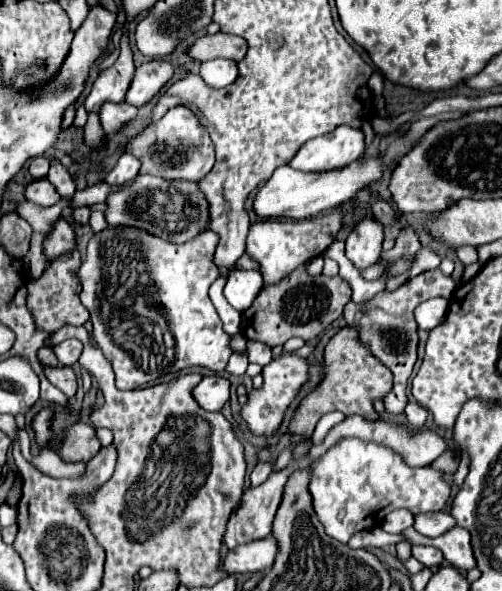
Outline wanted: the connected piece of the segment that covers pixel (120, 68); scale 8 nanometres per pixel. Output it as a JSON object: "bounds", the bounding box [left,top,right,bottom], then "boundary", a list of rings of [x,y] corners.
{"bounds":[85,37,135,111],"boundary":[[[123,37],[117,61],[109,69],[105,69],[93,83],[93,89],[85,101],[87,111],[99,111],[105,101],[121,103],[125,99],[133,73],[135,73],[135,63],[131,55],[131,45],[127,43],[127,37]]]}

